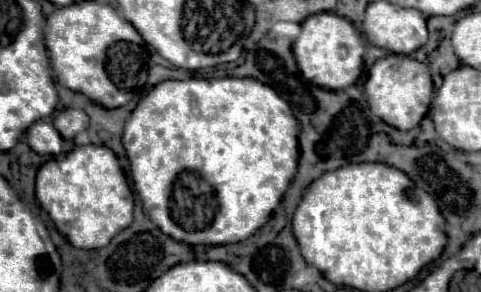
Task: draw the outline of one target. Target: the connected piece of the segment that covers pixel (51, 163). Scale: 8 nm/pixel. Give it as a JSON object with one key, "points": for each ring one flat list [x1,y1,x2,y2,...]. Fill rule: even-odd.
{"points":[[78,146,62,160,48,160,36,176,36,198,58,232,76,248,102,248,132,224,134,198,116,154,106,146]]}

